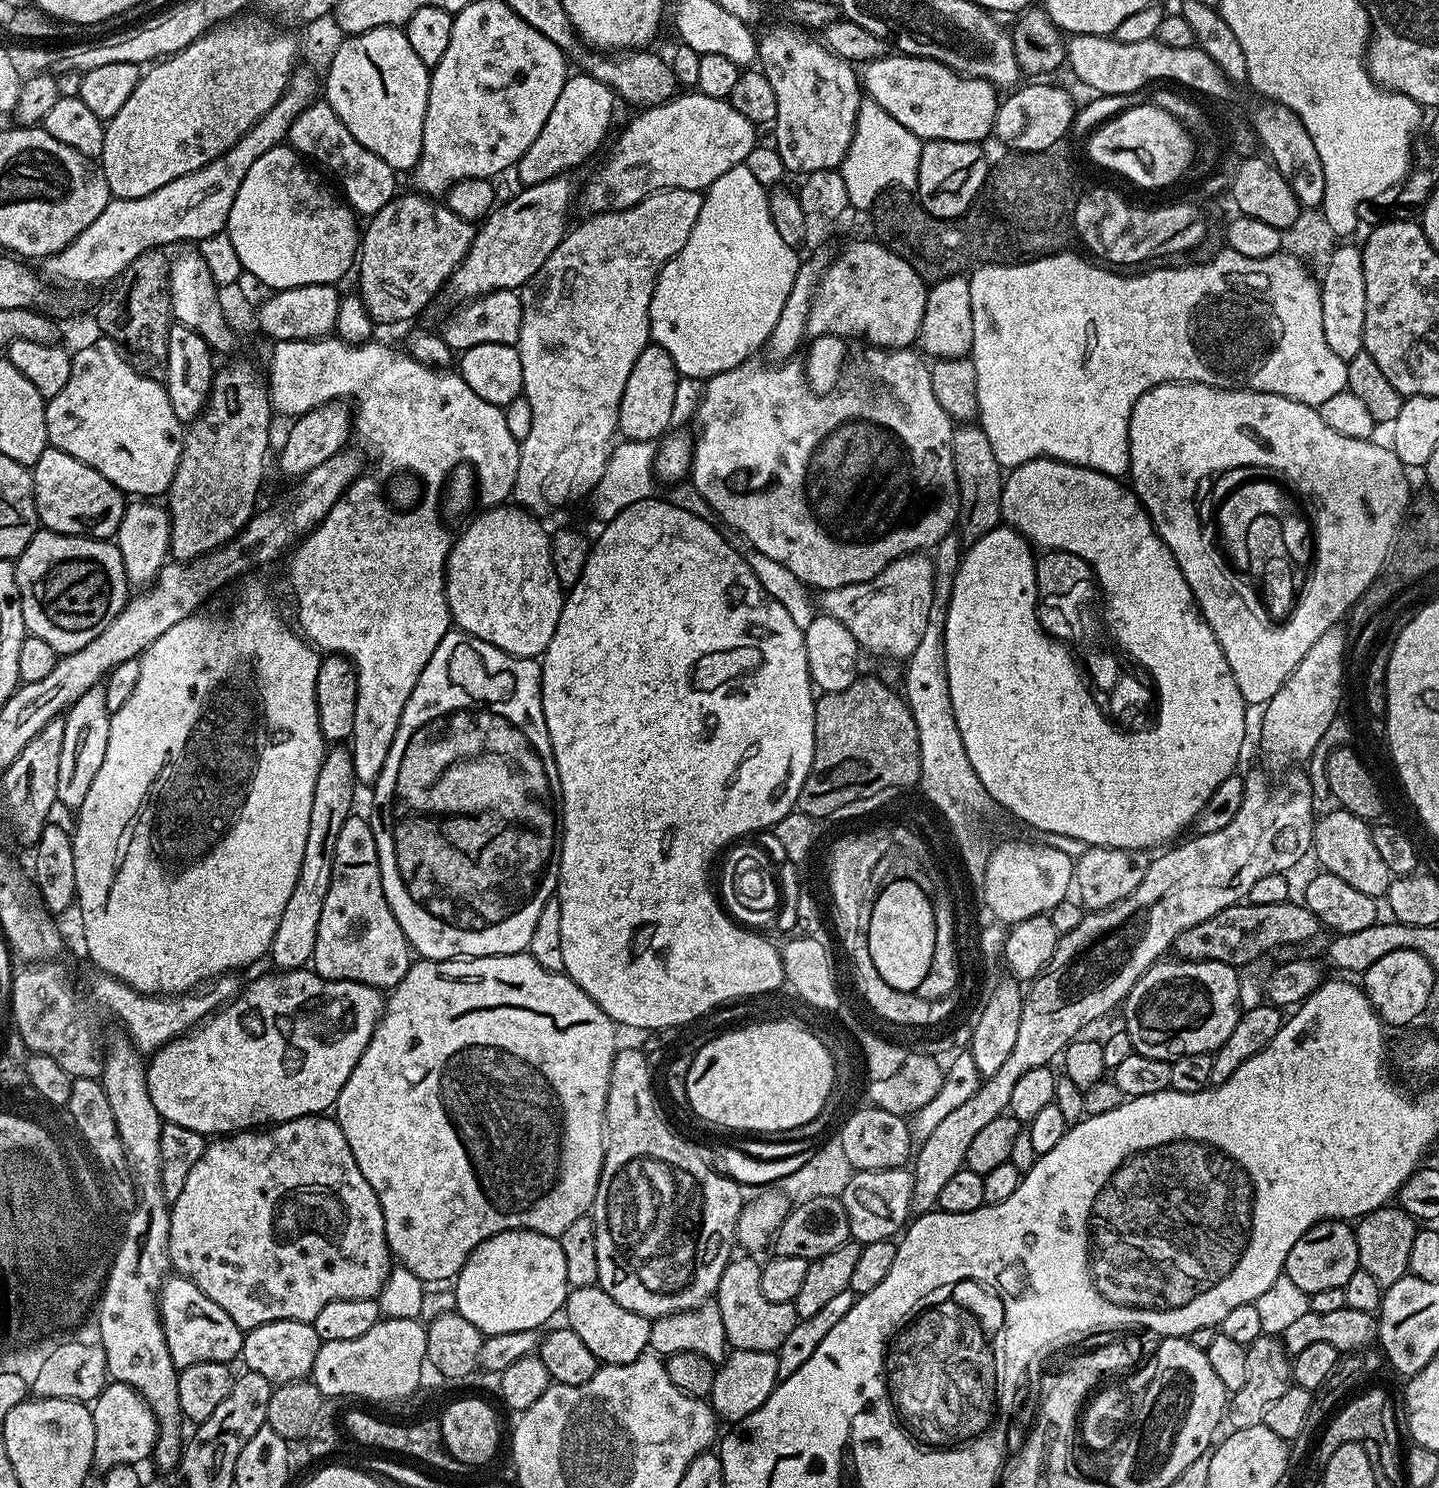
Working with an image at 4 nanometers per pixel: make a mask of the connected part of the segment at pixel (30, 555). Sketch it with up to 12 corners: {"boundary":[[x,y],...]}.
{"boundary":[[37,530],[16,557],[27,635],[94,642],[130,599],[111,539]]}

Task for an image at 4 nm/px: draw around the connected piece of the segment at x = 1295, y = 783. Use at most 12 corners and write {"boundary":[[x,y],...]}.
{"boundary":[[1296,772],[1230,826],[1161,851],[1031,981],[998,1074],[919,1143],[933,1211],[1014,1082],[1123,1005],[1182,930],[1313,851]]}

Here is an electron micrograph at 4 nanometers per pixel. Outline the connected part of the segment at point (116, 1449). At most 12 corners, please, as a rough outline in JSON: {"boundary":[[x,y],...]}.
{"boundary":[[109,1382],[91,1405],[97,1469],[140,1466],[158,1422],[135,1388]]}

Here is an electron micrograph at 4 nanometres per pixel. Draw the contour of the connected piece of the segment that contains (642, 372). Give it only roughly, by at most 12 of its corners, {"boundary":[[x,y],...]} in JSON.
{"boundary":[[649,343],[626,380],[617,431],[654,442],[673,423],[679,372]]}

